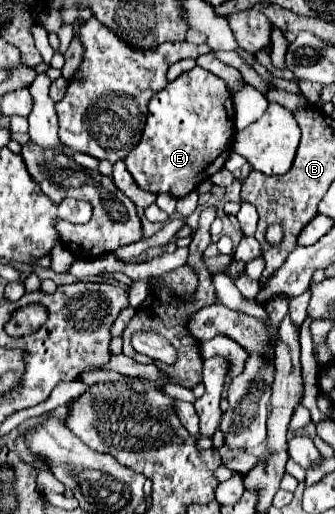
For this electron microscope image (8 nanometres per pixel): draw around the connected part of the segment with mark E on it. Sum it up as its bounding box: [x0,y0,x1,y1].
[124,66,234,198]

